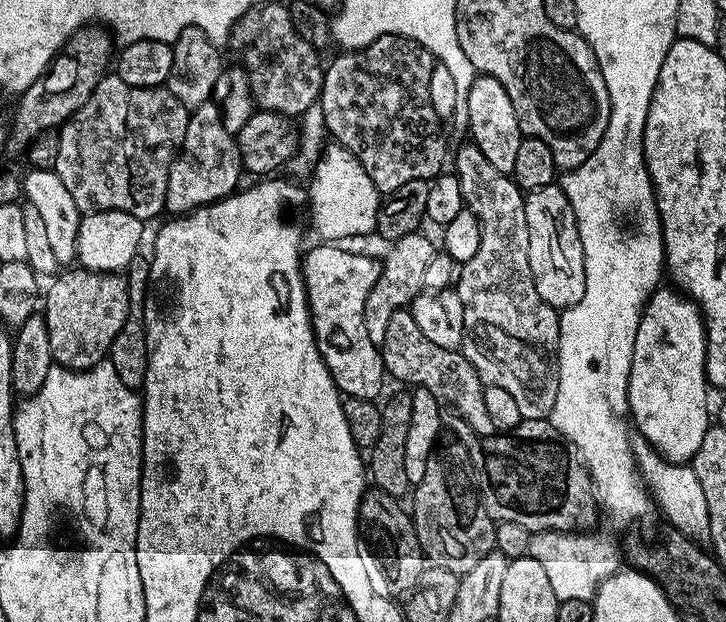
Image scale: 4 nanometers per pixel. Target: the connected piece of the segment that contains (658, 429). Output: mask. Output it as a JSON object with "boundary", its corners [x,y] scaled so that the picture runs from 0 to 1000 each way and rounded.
{"boundary":[[[910,460],[898,471],[887,503],[882,506],[879,531],[873,543],[873,576],[868,588],[865,616],[865,661],[873,677],[873,688],[910,733],[928,746],[945,746],[978,685],[975,675],[975,630],[978,619],[972,601],[972,563],[975,539],[970,535],[970,510],[964,505],[964,490],[955,489],[949,477],[926,460]]]}

